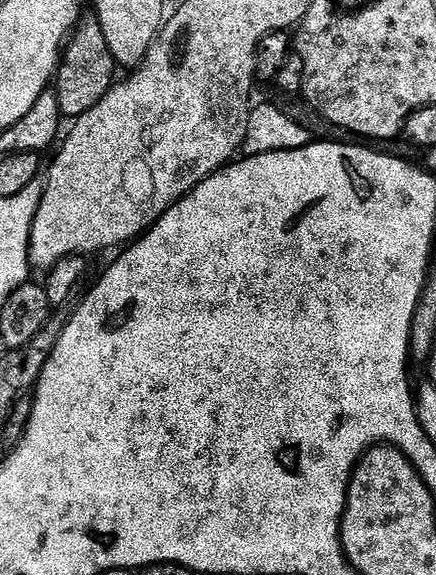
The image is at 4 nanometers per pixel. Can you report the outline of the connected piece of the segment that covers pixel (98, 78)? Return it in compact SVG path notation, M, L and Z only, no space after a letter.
M96 17L82 18L73 28L64 48L55 76L55 94L62 116L79 118L87 109L99 105L105 94L115 86L115 64L103 38L103 29Z

